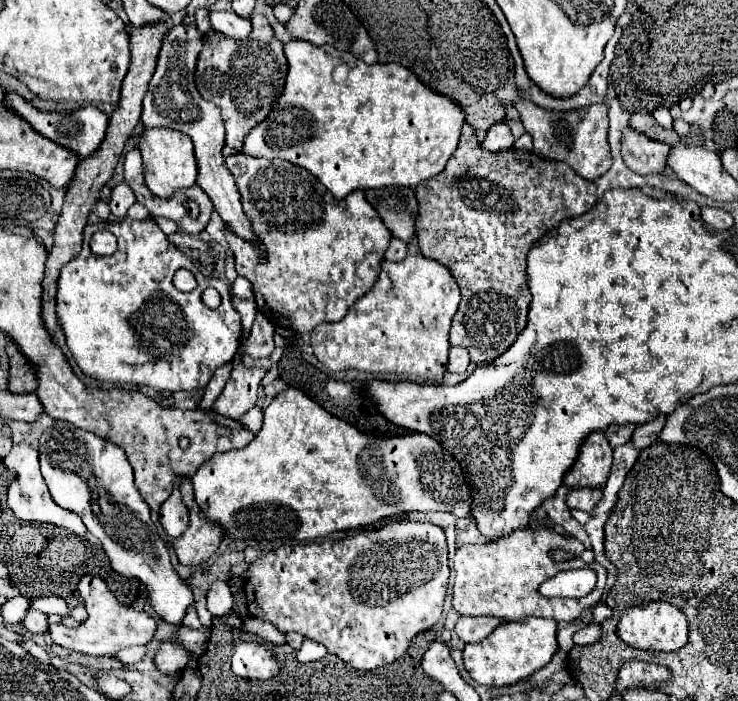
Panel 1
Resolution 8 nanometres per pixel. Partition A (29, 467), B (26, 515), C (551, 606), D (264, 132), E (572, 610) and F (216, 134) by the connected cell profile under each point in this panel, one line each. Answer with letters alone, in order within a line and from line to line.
A B
C E
D
F

